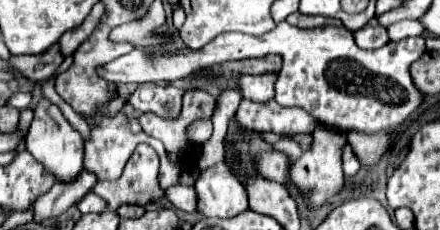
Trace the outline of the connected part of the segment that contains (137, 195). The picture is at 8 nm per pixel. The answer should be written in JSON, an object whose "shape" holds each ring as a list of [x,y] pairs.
{"shape":[[[133,159],[127,161],[123,177],[115,183],[99,181],[93,187],[93,193],[99,195],[109,211],[117,211],[121,205],[141,205],[145,207],[151,201],[157,201],[165,195],[159,187],[143,187],[143,169],[133,169]]]}

